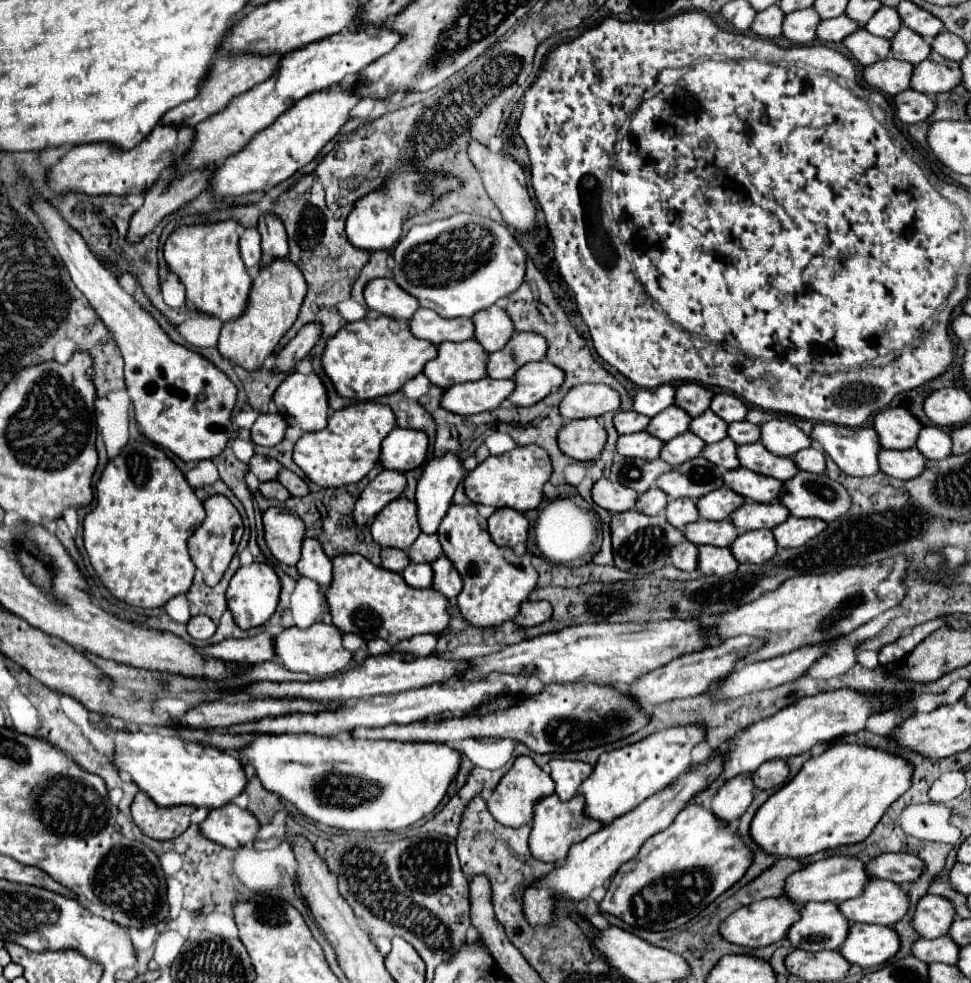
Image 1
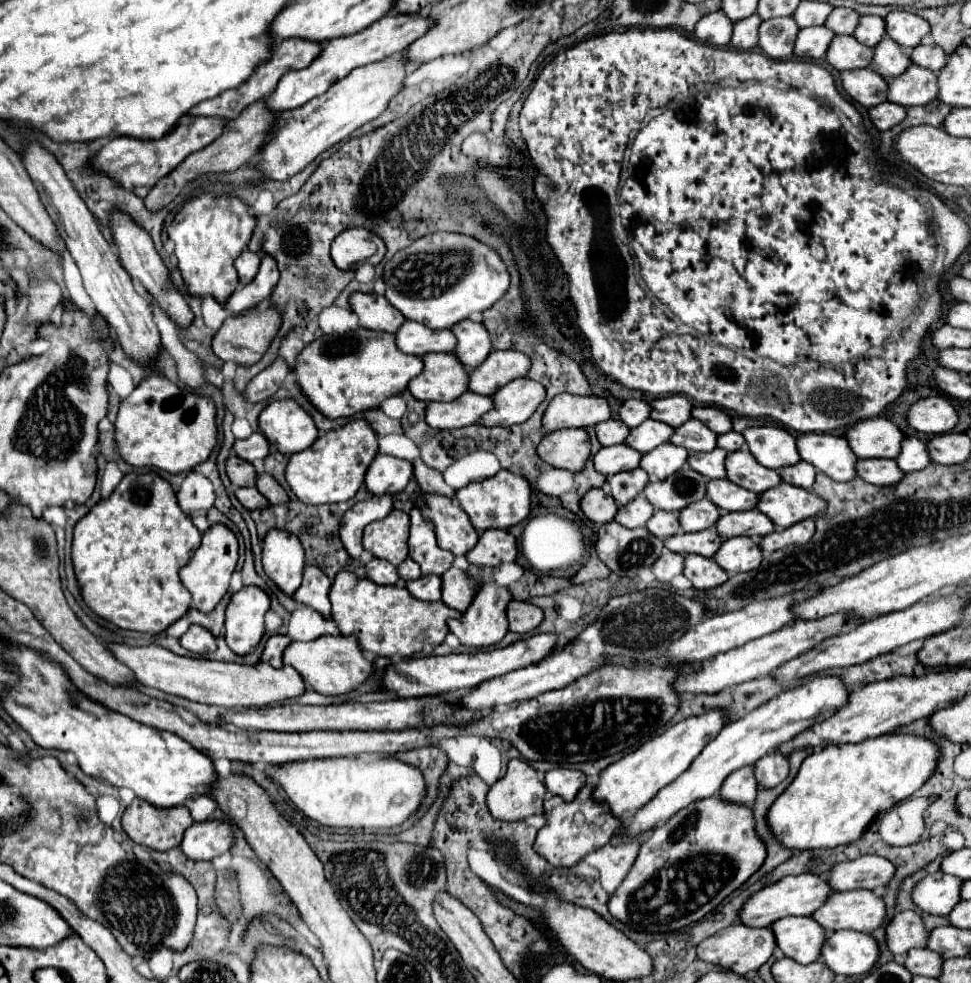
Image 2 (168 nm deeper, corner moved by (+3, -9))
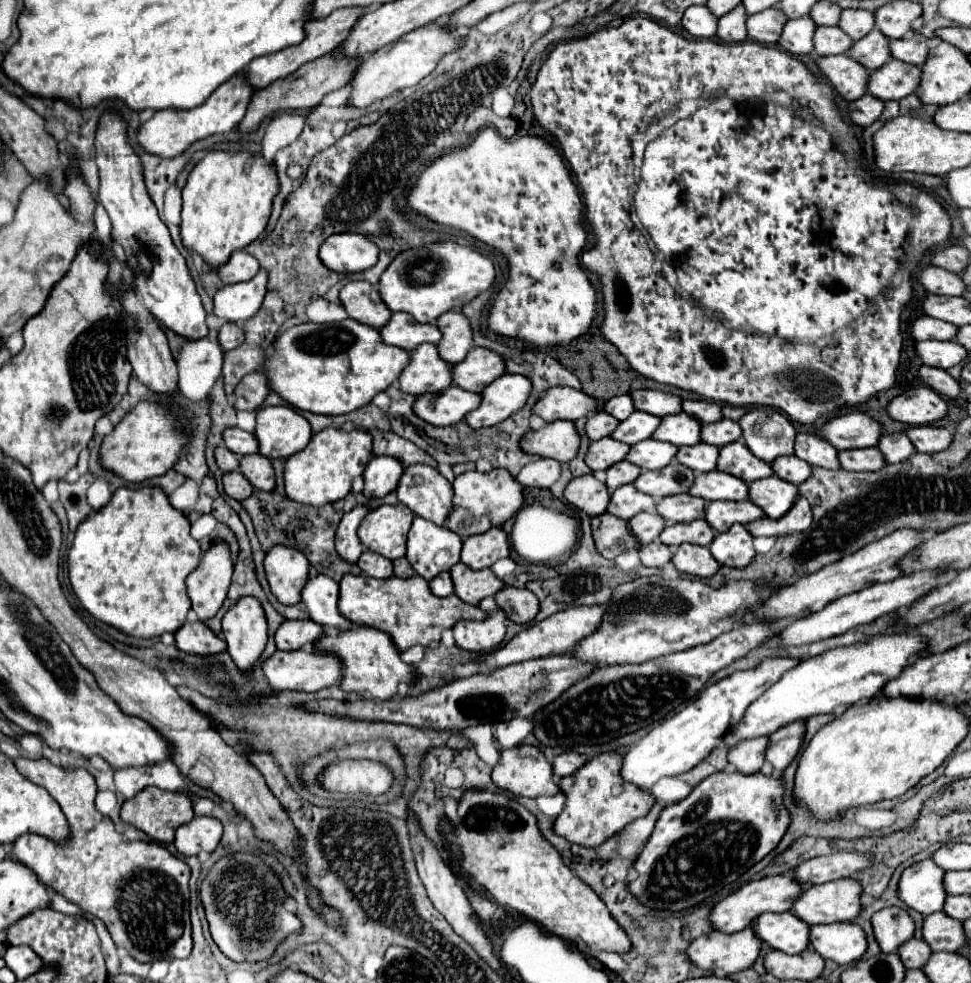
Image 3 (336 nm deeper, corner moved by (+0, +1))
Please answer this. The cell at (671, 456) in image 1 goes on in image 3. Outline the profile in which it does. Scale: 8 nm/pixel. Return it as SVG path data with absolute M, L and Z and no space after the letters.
M646 439L644 443L636 443L632 447L632 451L628 453L628 461L636 463L642 469L660 469L660 467L666 467L674 459L676 451L678 447L674 447L672 443Z

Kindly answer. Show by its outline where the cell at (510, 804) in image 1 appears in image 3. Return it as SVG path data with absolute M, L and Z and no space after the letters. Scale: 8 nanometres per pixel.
M532 745L504 749L500 763L494 767L492 781L502 791L530 799L540 795L556 795L560 791L552 765L546 761L544 753Z

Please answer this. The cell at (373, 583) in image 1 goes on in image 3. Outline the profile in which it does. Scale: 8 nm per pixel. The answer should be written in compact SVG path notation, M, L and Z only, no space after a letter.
M346 573L340 581L340 613L352 621L352 625L366 625L384 631L390 635L392 643L404 651L412 645L428 647L432 641L440 641L440 633L448 627L454 627L458 619L484 619L484 611L478 605L460 601L454 593L448 597L436 597L428 591L428 581L420 575L400 579L372 579L368 575L350 575Z

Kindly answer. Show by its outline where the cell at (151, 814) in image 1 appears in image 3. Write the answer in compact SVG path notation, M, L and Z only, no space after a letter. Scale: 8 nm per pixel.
M146 787L140 793L136 793L132 799L124 801L120 817L122 817L122 821L144 831L156 843L172 843L174 831L180 825L188 823L194 817L194 811L192 811L192 801L190 801L188 795L164 791L164 789L158 789L158 787Z

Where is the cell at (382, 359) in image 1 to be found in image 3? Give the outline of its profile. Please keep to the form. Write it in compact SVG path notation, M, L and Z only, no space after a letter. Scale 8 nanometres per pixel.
M344 319L340 323L302 323L284 331L274 343L276 357L264 363L270 387L302 411L344 415L364 407L380 391L398 381L410 363L408 351L382 341L380 329Z

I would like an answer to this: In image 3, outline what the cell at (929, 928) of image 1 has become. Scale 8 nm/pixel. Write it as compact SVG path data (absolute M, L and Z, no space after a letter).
M886 907L872 915L874 935L882 953L896 953L896 949L914 937L914 919L902 907Z

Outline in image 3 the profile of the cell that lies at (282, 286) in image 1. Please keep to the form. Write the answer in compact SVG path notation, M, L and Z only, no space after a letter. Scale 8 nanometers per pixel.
M224 323L222 327L220 327L220 331L218 331L218 341L220 341L220 345L226 349L226 351L230 351L230 349L236 349L236 347L240 347L242 343L244 343L244 331L236 325L236 323Z

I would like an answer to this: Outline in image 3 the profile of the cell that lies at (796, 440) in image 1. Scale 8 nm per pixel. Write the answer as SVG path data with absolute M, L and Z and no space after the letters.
M754 409L746 413L740 421L744 443L762 461L772 463L780 455L794 455L796 431L788 417L782 413L766 413Z

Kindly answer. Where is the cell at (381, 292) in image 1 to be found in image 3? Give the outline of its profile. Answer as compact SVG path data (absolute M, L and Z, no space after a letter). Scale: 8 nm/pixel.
M368 281L346 283L340 291L340 301L348 311L348 317L378 329L382 329L392 317L392 311L380 299L378 289Z

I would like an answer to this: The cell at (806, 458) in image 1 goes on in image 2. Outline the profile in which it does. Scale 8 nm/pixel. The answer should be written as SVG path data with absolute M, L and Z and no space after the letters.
M799 461L793 467L781 467L779 475L785 483L795 485L795 487L811 489L811 485L815 483L815 469L813 469L813 465L805 463L805 461Z

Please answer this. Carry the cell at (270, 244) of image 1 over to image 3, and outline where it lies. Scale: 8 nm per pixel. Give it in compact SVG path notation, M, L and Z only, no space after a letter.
M264 269L250 281L224 285L214 295L214 315L234 321L238 325L246 323L262 305L268 287L268 273Z

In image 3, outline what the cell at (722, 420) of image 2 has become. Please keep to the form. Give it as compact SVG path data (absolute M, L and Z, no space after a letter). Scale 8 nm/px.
M688 399L682 403L682 409L696 417L702 423L716 423L722 419L722 405L706 399Z

